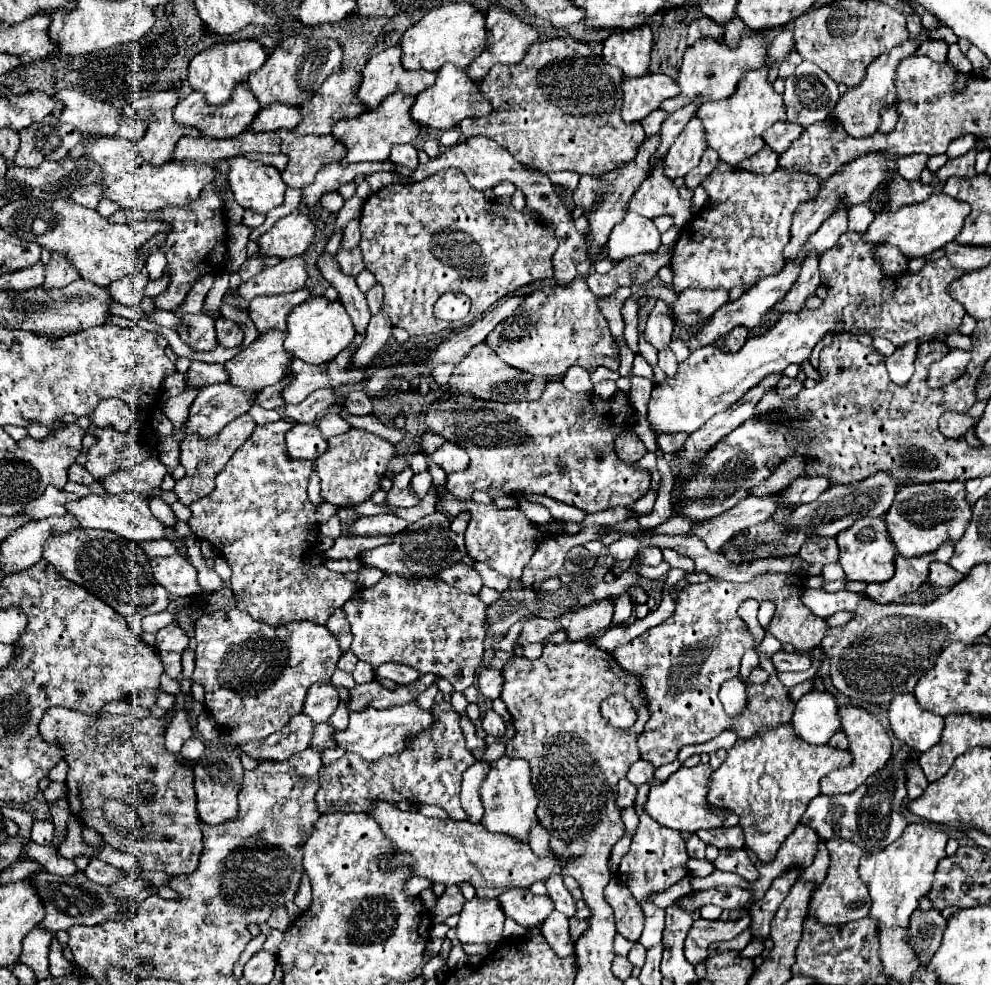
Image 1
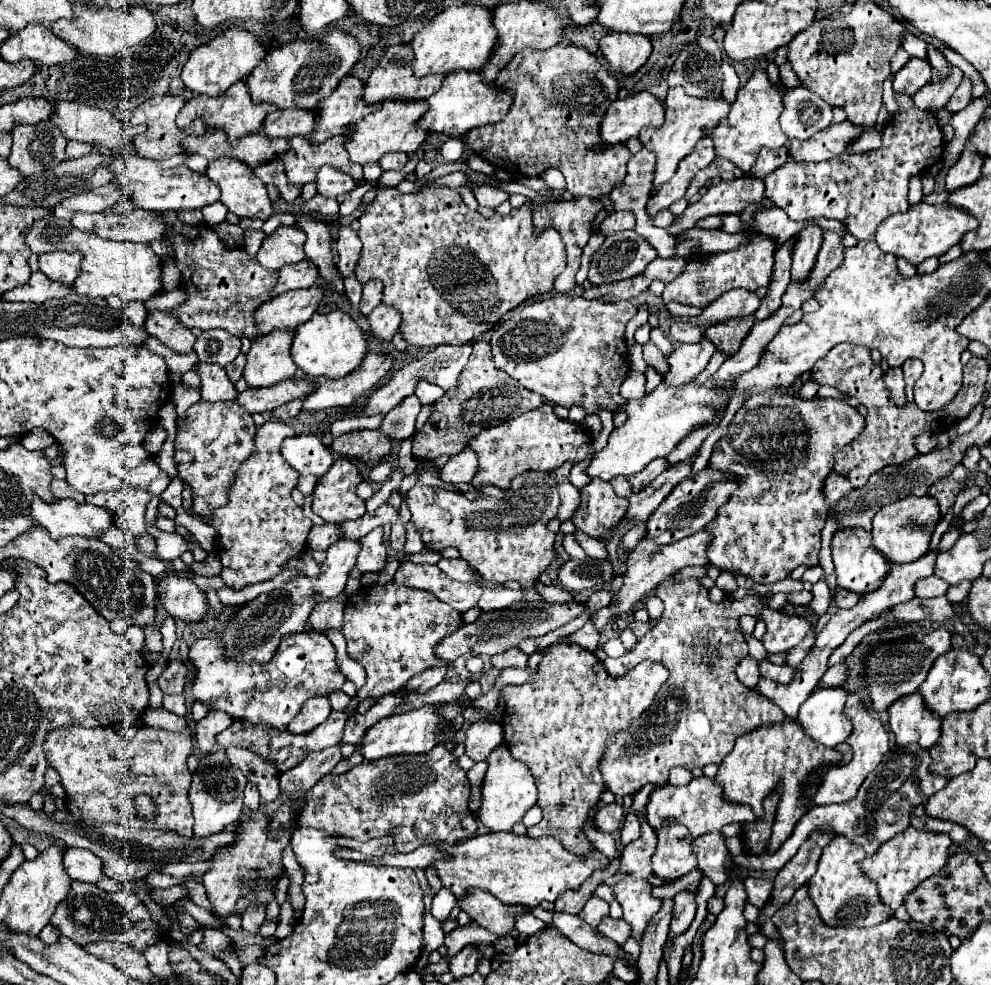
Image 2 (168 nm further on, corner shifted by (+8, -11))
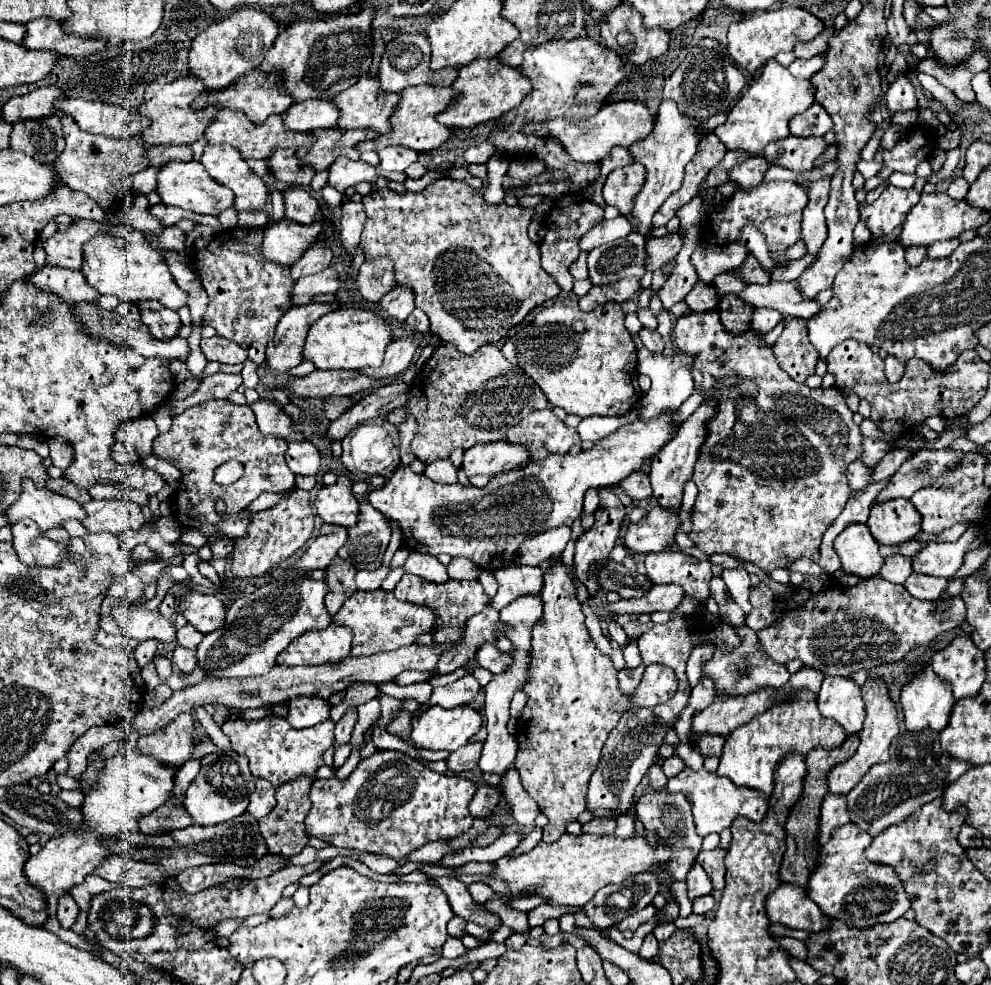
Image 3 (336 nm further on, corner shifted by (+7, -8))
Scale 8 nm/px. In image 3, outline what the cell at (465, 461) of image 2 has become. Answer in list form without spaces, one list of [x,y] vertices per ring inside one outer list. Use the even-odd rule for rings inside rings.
[[[490,442],[490,444],[472,446],[470,450],[466,450],[462,468],[466,476],[486,474],[492,478],[500,472],[510,472],[524,466],[528,458],[530,458],[530,452],[520,444]]]

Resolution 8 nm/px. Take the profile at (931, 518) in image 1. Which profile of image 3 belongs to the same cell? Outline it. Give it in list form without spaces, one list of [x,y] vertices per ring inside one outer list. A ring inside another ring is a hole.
[[[896,498],[894,502],[874,504],[866,524],[880,544],[896,546],[912,540],[920,532],[920,522],[920,514],[912,502]]]

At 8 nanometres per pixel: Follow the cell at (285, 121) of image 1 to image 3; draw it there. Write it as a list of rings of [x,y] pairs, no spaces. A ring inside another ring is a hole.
[[[304,100],[290,106],[284,112],[286,128],[298,132],[312,132],[322,128],[334,128],[340,118],[340,110],[332,100]]]

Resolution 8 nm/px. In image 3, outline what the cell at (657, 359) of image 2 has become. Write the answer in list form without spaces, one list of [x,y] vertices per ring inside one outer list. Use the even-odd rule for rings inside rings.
[[[642,328],[640,332],[638,332],[638,336],[640,336],[640,340],[644,342],[644,346],[650,350],[650,352],[662,352],[664,350],[664,340],[662,340],[662,336],[656,332],[656,330],[648,330],[648,328]]]

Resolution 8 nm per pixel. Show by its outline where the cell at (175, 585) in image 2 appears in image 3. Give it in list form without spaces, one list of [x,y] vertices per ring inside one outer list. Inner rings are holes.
[[[194,590],[182,594],[178,606],[186,616],[186,620],[202,634],[210,634],[224,626],[226,606],[218,596]]]

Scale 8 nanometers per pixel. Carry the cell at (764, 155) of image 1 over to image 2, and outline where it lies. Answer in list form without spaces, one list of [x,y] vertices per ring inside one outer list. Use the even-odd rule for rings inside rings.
[[[743,175],[733,181],[721,181],[717,185],[711,185],[707,193],[691,203],[685,213],[681,215],[681,221],[677,225],[671,225],[667,231],[675,237],[691,227],[707,215],[717,215],[717,213],[741,213],[741,209],[753,201],[763,201],[765,197],[765,185],[763,179],[753,177],[753,175]]]

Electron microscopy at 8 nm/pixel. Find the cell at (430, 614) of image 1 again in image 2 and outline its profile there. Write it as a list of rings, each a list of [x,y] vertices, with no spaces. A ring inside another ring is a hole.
[[[395,581],[359,589],[345,603],[345,625],[341,633],[345,635],[349,657],[359,661],[367,671],[367,683],[357,691],[357,699],[353,699],[345,711],[351,713],[365,697],[381,697],[399,691],[411,677],[435,665],[451,667],[451,661],[435,655],[435,647],[463,625],[461,613],[429,591],[403,587]]]

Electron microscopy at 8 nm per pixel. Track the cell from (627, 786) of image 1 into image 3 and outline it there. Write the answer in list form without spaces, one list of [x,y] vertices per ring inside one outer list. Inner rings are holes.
[[[592,818],[590,822],[582,824],[584,834],[614,834],[616,818]]]

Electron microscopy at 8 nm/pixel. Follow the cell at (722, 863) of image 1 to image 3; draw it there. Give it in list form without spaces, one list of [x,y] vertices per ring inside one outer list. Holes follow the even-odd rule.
[[[782,882],[780,888],[768,898],[766,910],[772,922],[808,932],[824,932],[832,922],[800,886],[786,882]]]

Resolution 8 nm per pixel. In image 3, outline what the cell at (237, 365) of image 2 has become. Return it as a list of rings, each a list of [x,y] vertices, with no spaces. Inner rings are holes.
[[[212,374],[206,376],[200,384],[200,388],[188,396],[186,400],[172,400],[172,416],[180,414],[180,410],[184,410],[186,406],[194,406],[202,400],[212,400],[212,398],[228,398],[230,392],[238,390],[242,386],[242,376],[240,374]]]

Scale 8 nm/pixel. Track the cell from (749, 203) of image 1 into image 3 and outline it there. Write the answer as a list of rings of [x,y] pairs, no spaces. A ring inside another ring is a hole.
[[[752,254],[746,260],[746,266],[740,266],[736,270],[736,274],[740,274],[744,278],[744,282],[748,282],[748,284],[766,284],[766,282],[770,282],[770,274],[758,264],[758,260]]]

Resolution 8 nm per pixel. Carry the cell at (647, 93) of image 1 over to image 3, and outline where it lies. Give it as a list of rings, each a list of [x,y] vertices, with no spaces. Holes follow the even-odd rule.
[[[622,100],[622,102],[602,106],[598,110],[598,114],[594,114],[590,118],[584,118],[584,120],[568,122],[564,118],[554,118],[554,120],[544,122],[544,124],[530,124],[522,132],[532,134],[532,136],[536,136],[540,140],[554,138],[554,140],[558,140],[562,144],[562,148],[570,154],[572,160],[588,164],[588,162],[604,160],[614,146],[630,148],[634,142],[646,138],[652,128],[654,128],[654,116],[650,114],[646,104],[632,102],[632,100]]]

